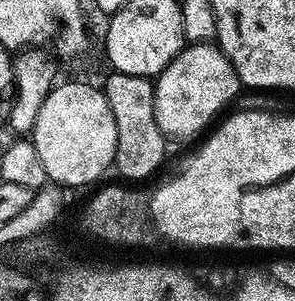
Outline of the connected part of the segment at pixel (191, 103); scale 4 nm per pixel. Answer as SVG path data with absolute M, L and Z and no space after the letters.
M212 43L185 46L184 50L174 57L174 61L170 61L170 65L166 65L166 69L155 76L154 86L154 117L158 121L158 129L162 129L162 133L169 140L194 138L239 91L242 91L241 81L225 58L224 52Z

